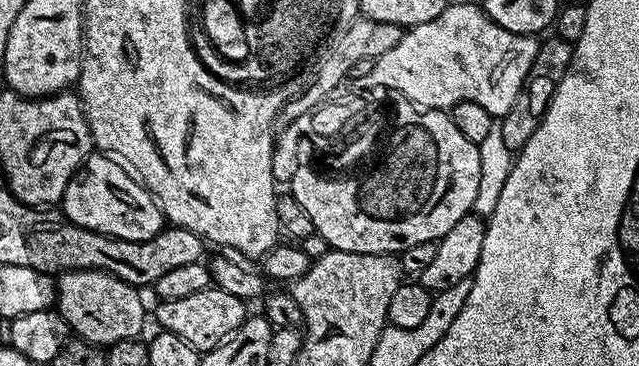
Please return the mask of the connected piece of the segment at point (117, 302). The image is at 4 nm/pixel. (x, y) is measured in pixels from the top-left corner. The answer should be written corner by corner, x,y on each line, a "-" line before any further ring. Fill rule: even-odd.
79,269
78,271
62,271
56,276
57,297
56,310
67,321
70,332
78,339
86,339
92,343
108,345
115,341
127,341
138,338
145,327
145,303
141,300
142,292
132,287
127,281
115,277
106,271
95,269

